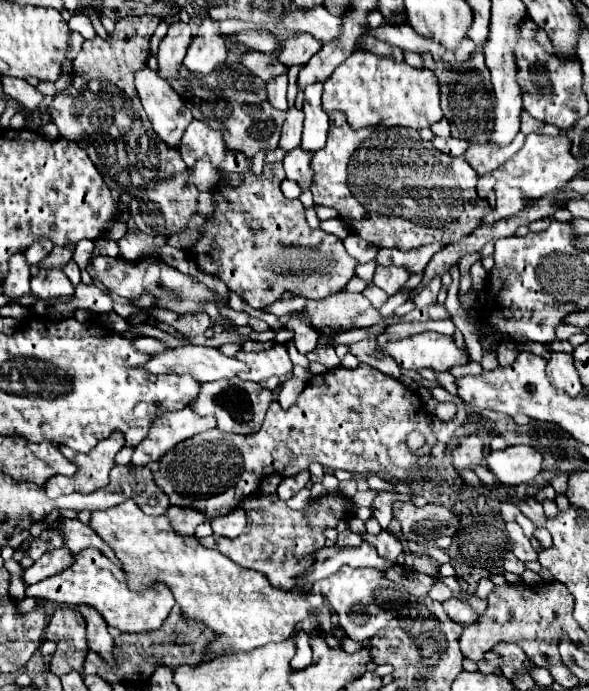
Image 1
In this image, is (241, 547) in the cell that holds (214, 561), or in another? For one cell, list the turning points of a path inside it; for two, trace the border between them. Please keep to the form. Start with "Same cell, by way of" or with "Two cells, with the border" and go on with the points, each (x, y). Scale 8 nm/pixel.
Two cells, with the border (198, 539), (202, 546), (221, 552), (238, 566), (261, 572), (268, 578), (269, 583), (274, 588), (293, 590), (297, 587)

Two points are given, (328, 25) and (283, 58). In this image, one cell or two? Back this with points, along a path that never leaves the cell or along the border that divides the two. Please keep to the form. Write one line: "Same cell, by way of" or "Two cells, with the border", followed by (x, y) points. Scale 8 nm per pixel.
Two cells, with the border (290, 33), (299, 32), (312, 34), (312, 36), (315, 36), (315, 39), (318, 40), (318, 42), (321, 42), (321, 45)

